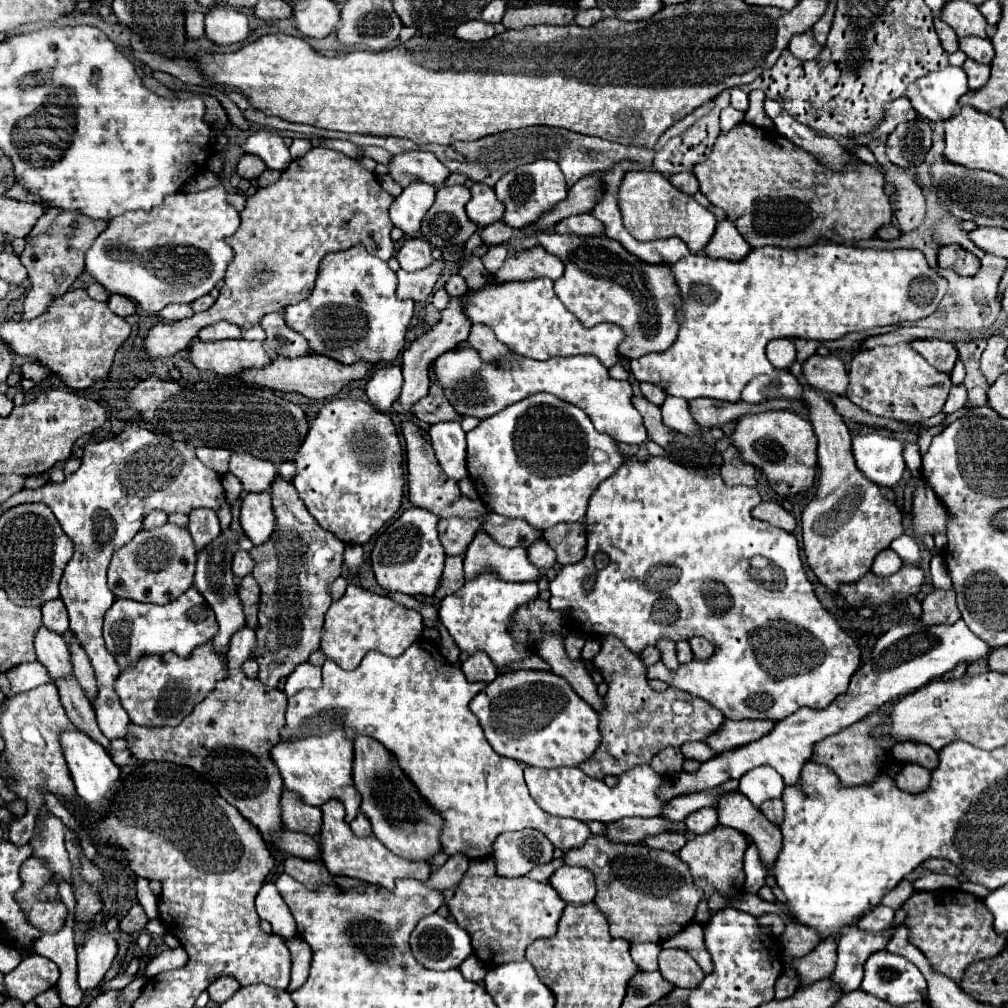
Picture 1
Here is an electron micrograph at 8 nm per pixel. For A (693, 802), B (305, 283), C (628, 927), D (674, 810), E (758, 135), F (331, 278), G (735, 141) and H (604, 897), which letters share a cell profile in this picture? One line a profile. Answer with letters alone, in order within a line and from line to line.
A D
B
C H
E G
F

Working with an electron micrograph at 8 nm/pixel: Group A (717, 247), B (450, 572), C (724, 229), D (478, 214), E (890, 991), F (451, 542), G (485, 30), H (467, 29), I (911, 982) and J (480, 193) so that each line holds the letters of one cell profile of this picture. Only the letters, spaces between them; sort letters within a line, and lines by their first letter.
A C
B
D J
E I
F
G H

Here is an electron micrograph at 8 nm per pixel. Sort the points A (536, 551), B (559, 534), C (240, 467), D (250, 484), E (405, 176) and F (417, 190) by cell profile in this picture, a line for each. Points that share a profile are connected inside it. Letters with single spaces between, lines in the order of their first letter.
A
B
C D
E
F

